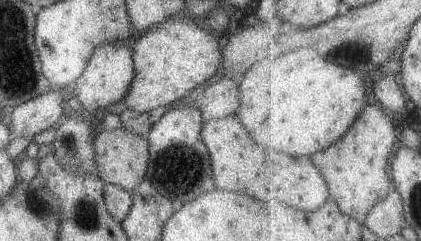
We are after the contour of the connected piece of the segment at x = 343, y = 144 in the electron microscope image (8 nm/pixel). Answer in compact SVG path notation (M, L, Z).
M374 103L363 111L344 137L328 150L312 156L314 164L322 170L322 174L326 174L332 196L336 198L341 211L359 220L361 224L366 222L374 205L391 193L388 164L396 140L396 128L392 120L388 122L388 112L384 112L384 108L378 108L378 103Z

